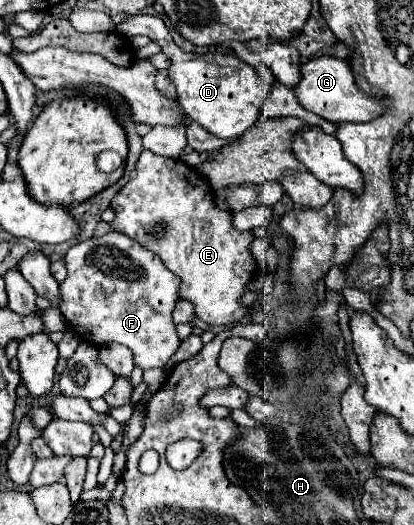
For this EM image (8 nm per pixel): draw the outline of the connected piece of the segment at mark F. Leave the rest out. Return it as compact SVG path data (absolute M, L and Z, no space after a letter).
M109 232L101 238L89 238L71 246L65 254L65 262L69 274L67 280L59 284L59 310L63 312L67 324L75 330L75 334L95 346L101 346L105 342L119 342L129 346L135 354L135 364L143 370L163 368L181 344L175 322L171 318L175 302L179 300L179 276L171 274L157 254L151 254L147 248L139 246L135 240L119 232Z

